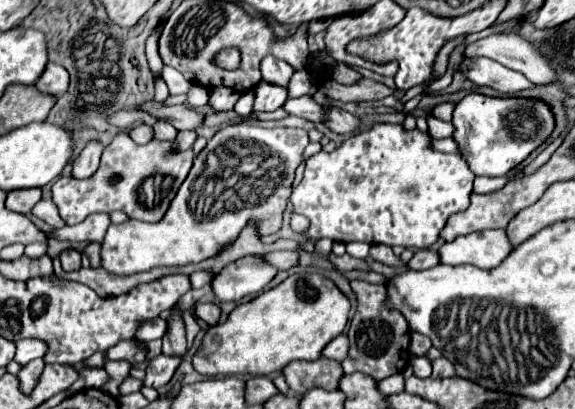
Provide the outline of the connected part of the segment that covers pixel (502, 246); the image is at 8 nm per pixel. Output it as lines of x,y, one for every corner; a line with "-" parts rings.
484,230
458,236
454,242
440,246
440,262
448,266
472,264
478,268
498,266
512,250
506,230

